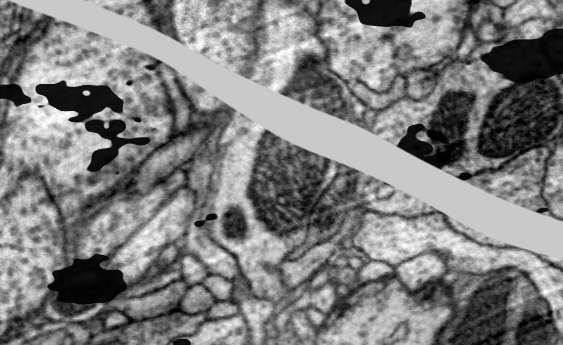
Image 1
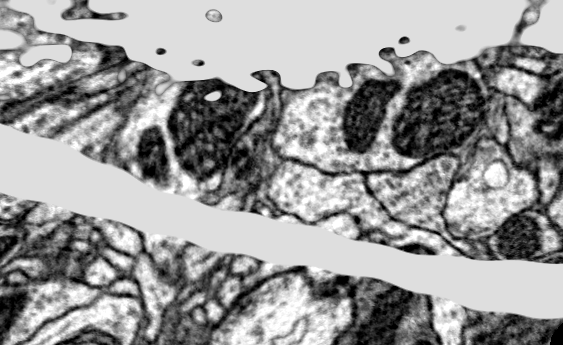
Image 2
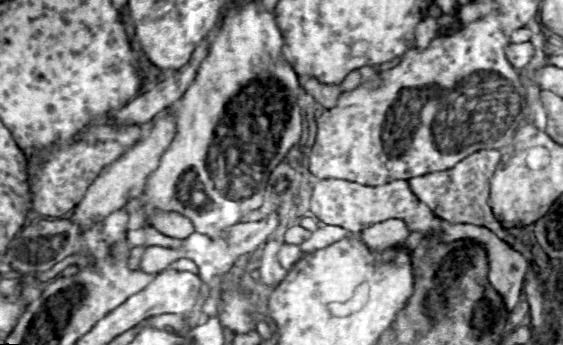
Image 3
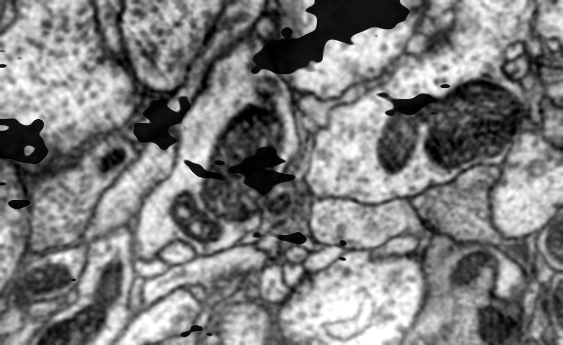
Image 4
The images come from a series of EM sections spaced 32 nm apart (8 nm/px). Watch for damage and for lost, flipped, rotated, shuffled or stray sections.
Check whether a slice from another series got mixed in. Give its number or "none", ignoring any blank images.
none

